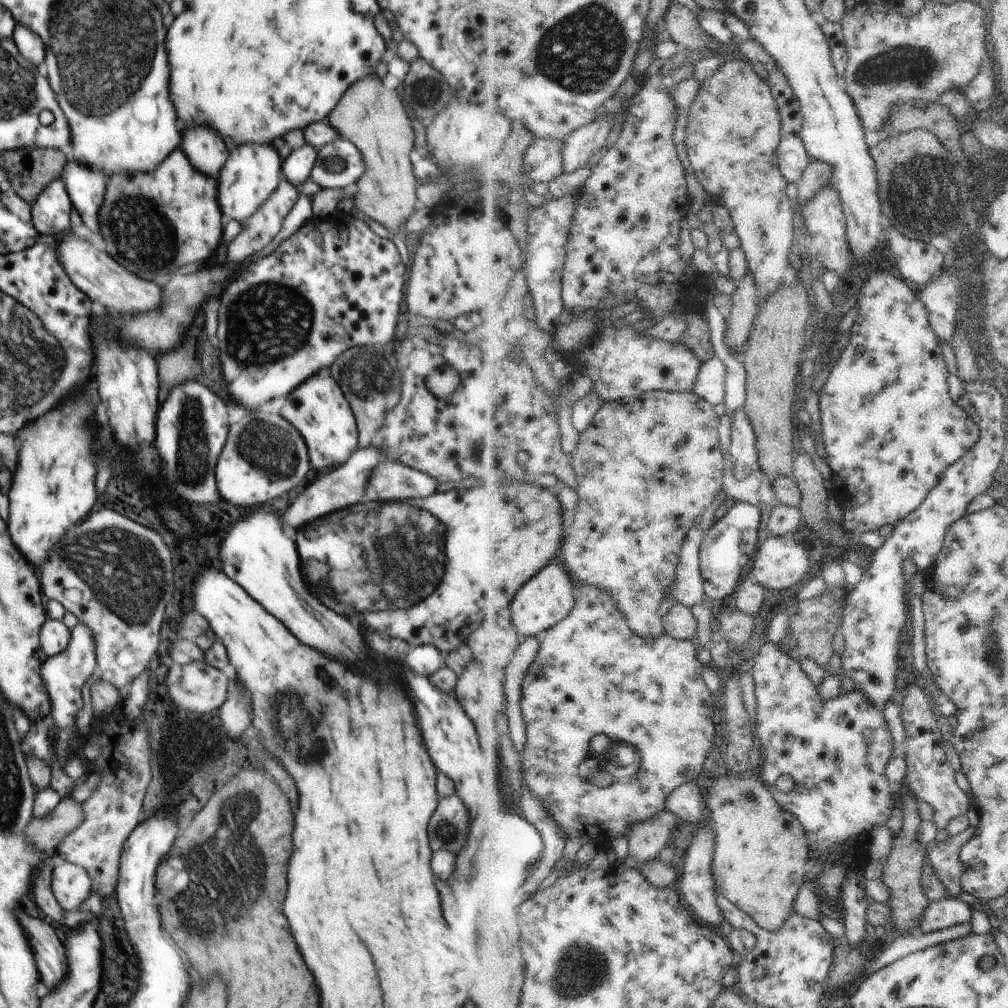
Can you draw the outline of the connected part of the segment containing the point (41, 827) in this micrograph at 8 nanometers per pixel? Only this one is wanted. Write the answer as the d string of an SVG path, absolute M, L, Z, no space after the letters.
M72 796L63 797L56 808L41 817L32 817L24 836L38 853L55 854L57 844L84 820L80 803Z

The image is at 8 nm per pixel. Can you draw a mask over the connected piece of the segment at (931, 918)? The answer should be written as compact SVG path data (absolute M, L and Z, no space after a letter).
M950 896L938 902L930 902L920 933L944 930L956 924L970 922L972 909L973 906L968 903Z

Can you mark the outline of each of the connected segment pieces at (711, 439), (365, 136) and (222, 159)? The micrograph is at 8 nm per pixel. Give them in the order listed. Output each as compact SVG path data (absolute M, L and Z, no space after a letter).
M695 390L685 393L680 391L650 391L638 398L606 402L604 408L594 418L590 428L581 434L578 448L576 448L576 452L571 458L571 465L577 470L579 481L582 483L579 488L581 505L572 525L574 534L565 538L566 541L559 559L565 562L570 574L576 576L583 586L592 585L611 592L615 596L615 600L618 601L620 608L629 618L631 627L643 637L657 639L666 634L667 630L663 625L663 616L661 616L661 602L667 595L669 588L677 580L677 570L682 560L682 551L691 530L696 527L700 515L706 514L708 508L716 502L718 495L720 496L720 492L723 492L724 475L730 472L729 462L727 456L722 452L722 442L720 442L720 422L722 422L722 418L718 415L714 406L715 404L702 398Z
M372 72L348 87L326 118L332 128L353 142L363 156L365 171L356 182L355 209L402 237L407 233L401 226L420 204L416 198L419 184L410 160L414 130L401 97L400 90L387 89L383 80Z
M190 126L184 128L180 147L194 168L218 182L219 174L228 158L231 146L227 146L220 135L210 127Z

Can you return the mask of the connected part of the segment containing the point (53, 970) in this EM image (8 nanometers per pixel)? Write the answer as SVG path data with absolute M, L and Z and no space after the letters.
M16 910L16 918L20 920L28 936L28 942L32 944L44 984L48 988L56 986L62 980L62 972L66 968L61 931L52 923L44 922L40 918L32 918L22 910Z

